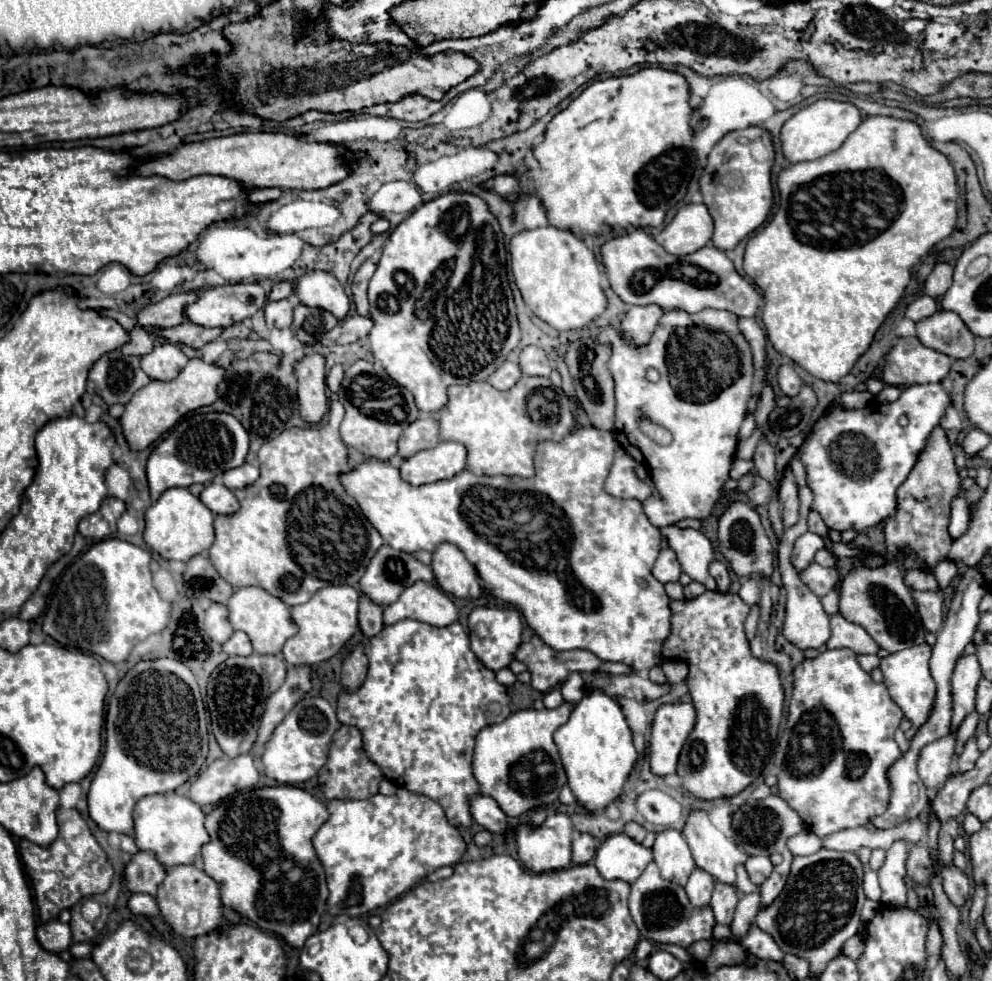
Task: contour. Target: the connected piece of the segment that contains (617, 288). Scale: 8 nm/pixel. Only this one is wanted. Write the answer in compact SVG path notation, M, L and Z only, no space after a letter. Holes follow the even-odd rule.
M634 230L624 236L612 238L600 246L602 264L610 288L626 304L658 304L662 310L700 312L704 308L720 308L738 316L754 316L760 306L758 290L736 272L732 260L716 246L704 246L688 256L668 254L652 236L644 230ZM678 262L678 264L676 264ZM684 266L696 266L700 274L688 278L682 274Z

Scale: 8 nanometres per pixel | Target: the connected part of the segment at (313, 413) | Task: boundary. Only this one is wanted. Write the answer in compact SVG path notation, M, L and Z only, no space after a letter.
M306 354L294 364L298 380L300 416L304 422L316 426L328 412L326 396L326 358L322 354Z

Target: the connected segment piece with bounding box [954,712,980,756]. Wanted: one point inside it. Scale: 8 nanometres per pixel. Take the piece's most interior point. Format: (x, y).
(967, 729)

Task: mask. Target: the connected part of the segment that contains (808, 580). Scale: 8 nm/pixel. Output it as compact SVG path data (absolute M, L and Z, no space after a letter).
M810 564L806 570L800 572L800 580L816 594L816 596L824 596L828 594L830 588L834 588L838 584L838 570L834 568L824 568L820 564Z

